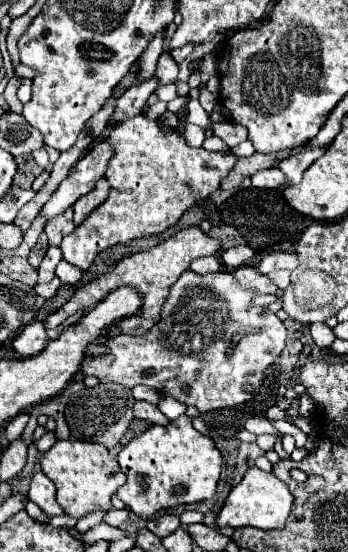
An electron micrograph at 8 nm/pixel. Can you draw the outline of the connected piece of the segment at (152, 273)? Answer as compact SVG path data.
M186 227L182 231L178 231L176 235L172 235L170 239L162 241L160 245L148 249L148 251L140 251L140 253L134 253L122 261L116 263L116 267L110 271L110 273L104 273L96 279L92 279L88 285L80 287L74 297L62 307L58 309L54 315L50 315L46 321L44 321L44 327L50 329L50 327L56 327L58 323L62 323L64 319L68 319L68 315L74 315L78 309L84 309L84 307L92 307L96 301L102 301L112 289L116 287L134 287L136 291L140 291L142 295L142 307L136 315L132 317L126 317L118 323L118 329L126 335L144 335L144 331L148 331L154 321L160 319L160 307L168 295L168 289L170 285L182 275L182 271L186 271L190 267L190 261L196 259L196 257L204 257L204 255L214 255L216 251L220 251L220 243L218 239L212 239L208 237L200 227Z

